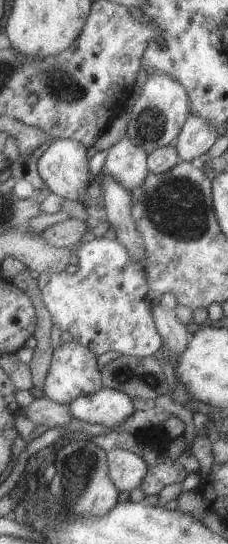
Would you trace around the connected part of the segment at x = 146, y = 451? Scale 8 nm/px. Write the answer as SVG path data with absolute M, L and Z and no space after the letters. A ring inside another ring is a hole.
M161 427L148 428L143 432L135 433L130 433L126 430L120 430L118 432L112 430L107 433L102 433L101 435L92 436L88 438L87 442L96 444L96 446L104 450L104 452L112 449L124 449L128 450L128 452L132 452L132 454L136 454L136 456L140 456L140 458L146 462L146 472L139 486L145 495L154 494L154 496L156 496L165 486L182 483L186 477L187 472L182 468L178 460L170 460L168 458L167 446L168 443L171 442L171 439Z

